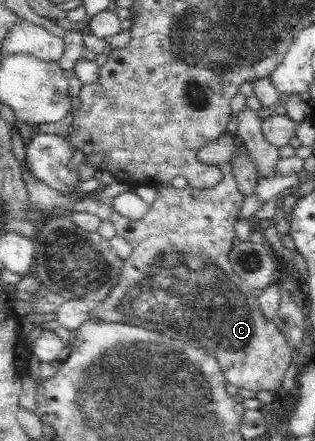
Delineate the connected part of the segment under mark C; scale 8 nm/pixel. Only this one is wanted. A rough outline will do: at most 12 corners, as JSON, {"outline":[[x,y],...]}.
{"outline":[[168,184],[88,319],[217,357],[229,385],[282,386],[294,354],[231,267],[245,198]]}

